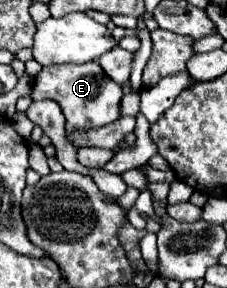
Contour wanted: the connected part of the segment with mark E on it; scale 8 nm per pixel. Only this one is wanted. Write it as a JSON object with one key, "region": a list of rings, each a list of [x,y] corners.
{"region":[[[86,62],[86,64],[52,64],[44,66],[38,76],[34,78],[34,90],[32,100],[56,100],[66,116],[66,132],[78,130],[78,128],[94,128],[114,122],[120,114],[120,98],[122,88],[120,84],[114,84],[98,62]]]}

